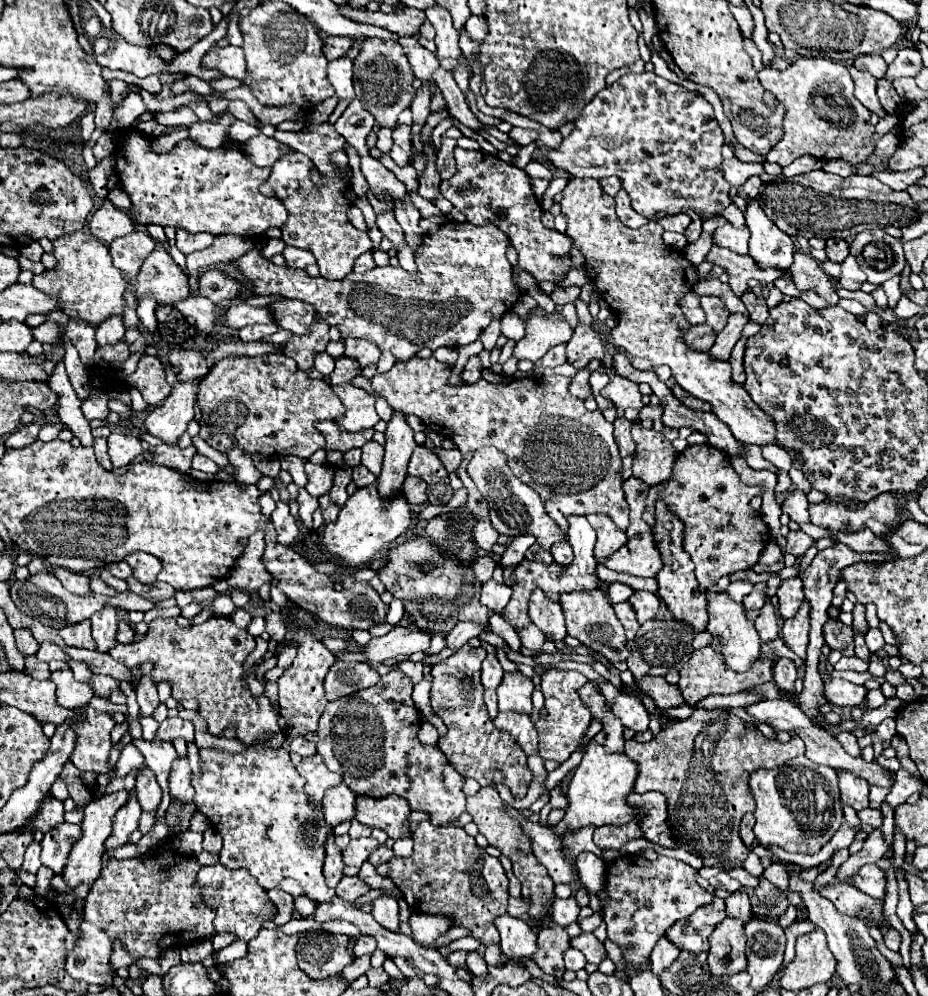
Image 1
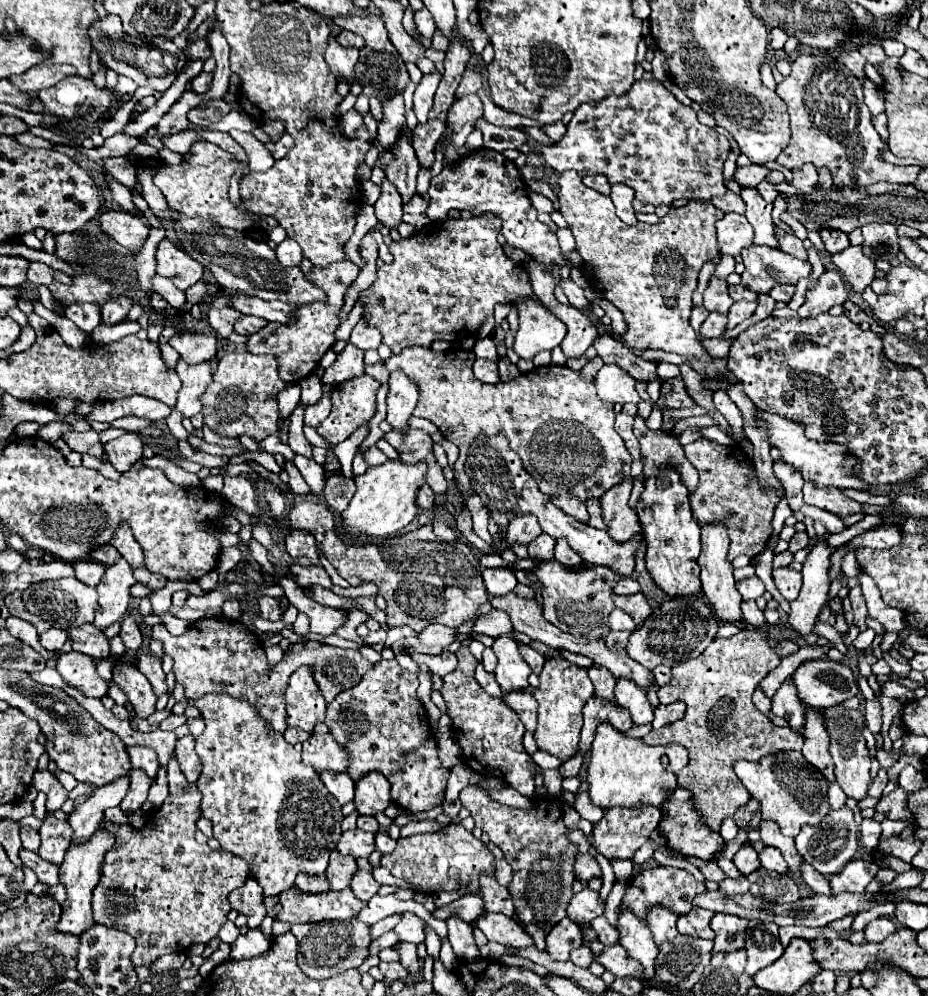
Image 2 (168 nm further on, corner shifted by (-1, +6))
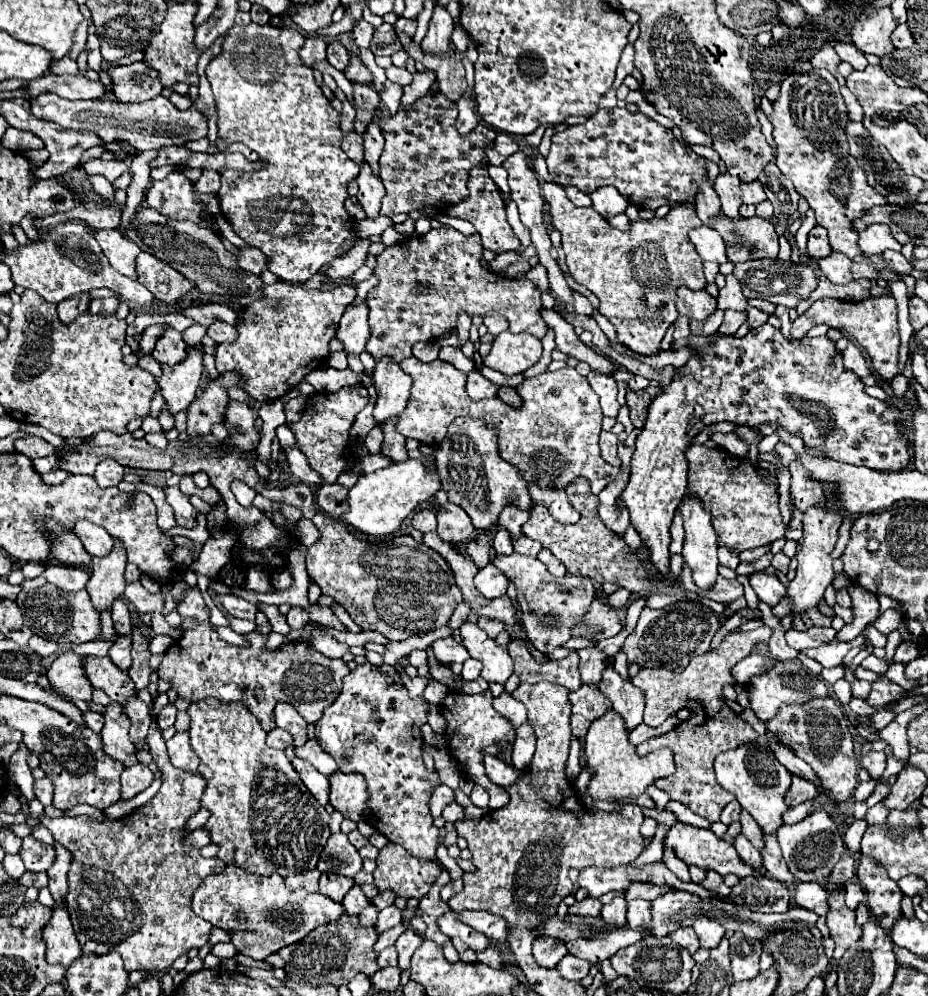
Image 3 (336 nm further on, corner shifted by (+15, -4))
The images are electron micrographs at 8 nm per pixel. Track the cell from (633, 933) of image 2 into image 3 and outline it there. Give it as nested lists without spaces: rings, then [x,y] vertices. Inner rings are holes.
[[[616,896],[612,902],[602,906],[602,920],[616,926],[616,928],[624,928],[628,924],[624,896]]]

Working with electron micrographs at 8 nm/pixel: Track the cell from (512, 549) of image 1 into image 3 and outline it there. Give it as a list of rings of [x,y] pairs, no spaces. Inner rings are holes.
[[[508,506],[508,508],[504,508],[504,512],[500,512],[496,524],[502,526],[502,528],[506,528],[510,532],[512,540],[518,540],[518,538],[524,536],[522,534],[522,524],[526,520],[528,520],[526,512],[520,512],[516,506]]]

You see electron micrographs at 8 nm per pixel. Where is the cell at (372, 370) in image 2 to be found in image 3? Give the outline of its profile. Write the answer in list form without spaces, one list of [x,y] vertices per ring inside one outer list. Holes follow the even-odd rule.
[[[318,368],[306,376],[306,382],[310,382],[316,392],[338,392],[344,386],[370,386],[374,380],[372,376],[364,374],[354,374],[352,370],[336,370],[336,368]]]

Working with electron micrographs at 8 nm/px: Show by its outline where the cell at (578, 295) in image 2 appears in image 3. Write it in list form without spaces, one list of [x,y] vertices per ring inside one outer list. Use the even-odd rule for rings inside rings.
[[[538,264],[536,268],[530,268],[526,278],[544,294],[544,292],[550,292],[550,282],[548,282],[548,276],[546,276],[546,268],[542,264]]]

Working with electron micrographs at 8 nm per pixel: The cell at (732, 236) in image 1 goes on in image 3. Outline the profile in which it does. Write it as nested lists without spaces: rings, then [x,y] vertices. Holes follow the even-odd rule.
[[[700,226],[700,228],[696,228],[696,230],[690,232],[690,240],[696,246],[696,252],[700,254],[702,260],[718,262],[718,264],[728,262],[726,244],[724,244],[722,236],[714,228]]]

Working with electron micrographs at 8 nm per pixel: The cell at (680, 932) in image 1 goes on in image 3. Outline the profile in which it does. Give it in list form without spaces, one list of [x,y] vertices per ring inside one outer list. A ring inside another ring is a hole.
[[[678,928],[676,932],[670,934],[670,938],[680,944],[682,948],[688,948],[688,952],[696,952],[698,950],[698,940],[696,940],[696,932],[694,928]]]

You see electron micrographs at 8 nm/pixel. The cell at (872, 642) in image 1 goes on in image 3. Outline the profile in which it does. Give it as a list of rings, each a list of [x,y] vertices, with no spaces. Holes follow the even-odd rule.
[[[858,636],[854,638],[852,642],[830,642],[830,644],[824,644],[820,648],[808,648],[808,650],[802,650],[801,652],[818,660],[824,668],[834,668],[834,666],[840,666],[842,658],[848,654],[848,650],[852,648],[860,648],[864,646],[864,638]]]

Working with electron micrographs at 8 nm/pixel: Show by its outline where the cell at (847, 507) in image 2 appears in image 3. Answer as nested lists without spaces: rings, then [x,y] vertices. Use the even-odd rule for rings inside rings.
[[[792,462],[788,470],[792,474],[790,494],[792,494],[792,502],[794,502],[796,510],[806,512],[806,508],[820,506],[826,502],[826,494],[820,488],[820,484],[816,480],[812,480],[808,476],[808,472],[804,472],[804,468],[800,468],[800,464]]]

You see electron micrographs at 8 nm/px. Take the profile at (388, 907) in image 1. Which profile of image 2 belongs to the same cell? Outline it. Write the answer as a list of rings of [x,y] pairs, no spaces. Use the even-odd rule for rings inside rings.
[[[404,912],[400,918],[400,924],[394,928],[396,934],[400,936],[400,940],[404,942],[414,942],[414,944],[422,944],[426,934],[424,934],[424,922],[410,912]]]

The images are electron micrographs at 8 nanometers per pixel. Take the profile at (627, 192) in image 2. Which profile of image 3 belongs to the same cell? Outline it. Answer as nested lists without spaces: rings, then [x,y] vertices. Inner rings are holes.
[[[612,186],[598,188],[596,192],[590,194],[590,198],[592,198],[594,210],[598,210],[606,220],[612,218],[612,216],[616,216],[616,214],[626,212],[626,208],[628,208],[628,202]]]

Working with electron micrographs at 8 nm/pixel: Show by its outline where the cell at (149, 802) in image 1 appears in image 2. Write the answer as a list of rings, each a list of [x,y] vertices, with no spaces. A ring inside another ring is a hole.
[[[130,746],[128,754],[130,754],[134,768],[142,768],[150,778],[156,778],[158,762],[156,762],[156,754],[152,754],[152,750],[148,750],[146,746]]]

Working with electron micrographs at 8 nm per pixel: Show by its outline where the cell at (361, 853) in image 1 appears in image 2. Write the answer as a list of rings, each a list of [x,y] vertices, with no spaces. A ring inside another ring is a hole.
[[[358,828],[354,830],[348,830],[342,834],[340,842],[338,842],[338,852],[340,854],[348,854],[348,856],[354,856],[354,858],[368,858],[374,850],[374,834],[372,832],[362,832]]]

